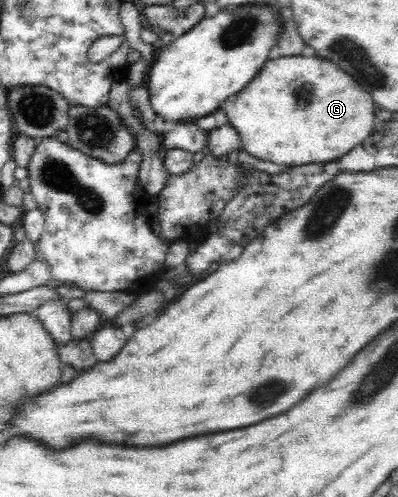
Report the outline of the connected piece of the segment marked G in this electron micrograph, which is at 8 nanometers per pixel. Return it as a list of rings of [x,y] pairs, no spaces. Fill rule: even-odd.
[[[273,54],[242,91],[224,101],[222,110],[229,126],[237,131],[243,151],[254,159],[272,161],[289,168],[339,160],[356,145],[362,145],[366,137],[372,135],[372,129],[378,121],[378,111],[374,111],[372,97],[362,91],[362,87],[358,87],[350,75],[320,57],[299,55],[284,57]]]

